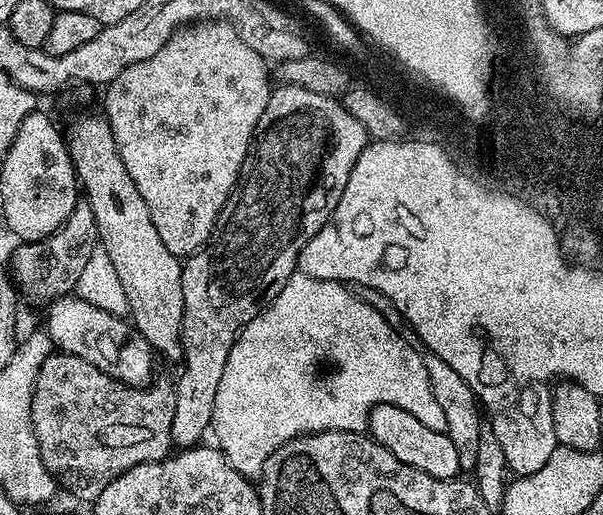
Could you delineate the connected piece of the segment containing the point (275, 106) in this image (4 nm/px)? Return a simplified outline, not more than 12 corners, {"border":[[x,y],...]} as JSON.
{"border":[[273,88],[182,268],[170,442],[197,447],[238,334],[295,274],[367,142]]}

